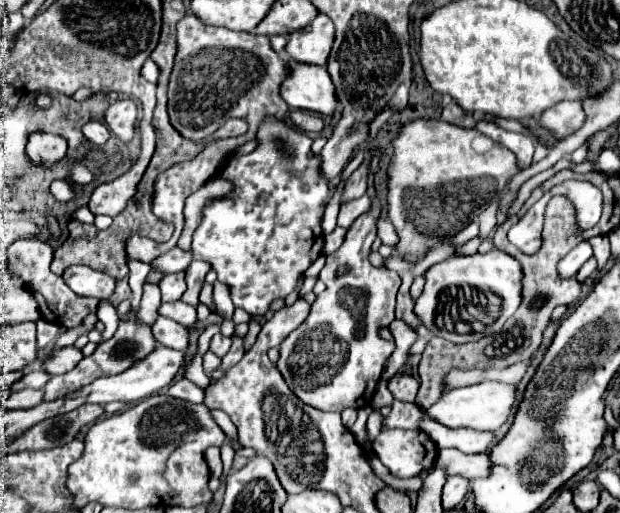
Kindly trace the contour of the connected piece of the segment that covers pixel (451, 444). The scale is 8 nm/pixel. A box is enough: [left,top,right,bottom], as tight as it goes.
[420,412,494,454]

